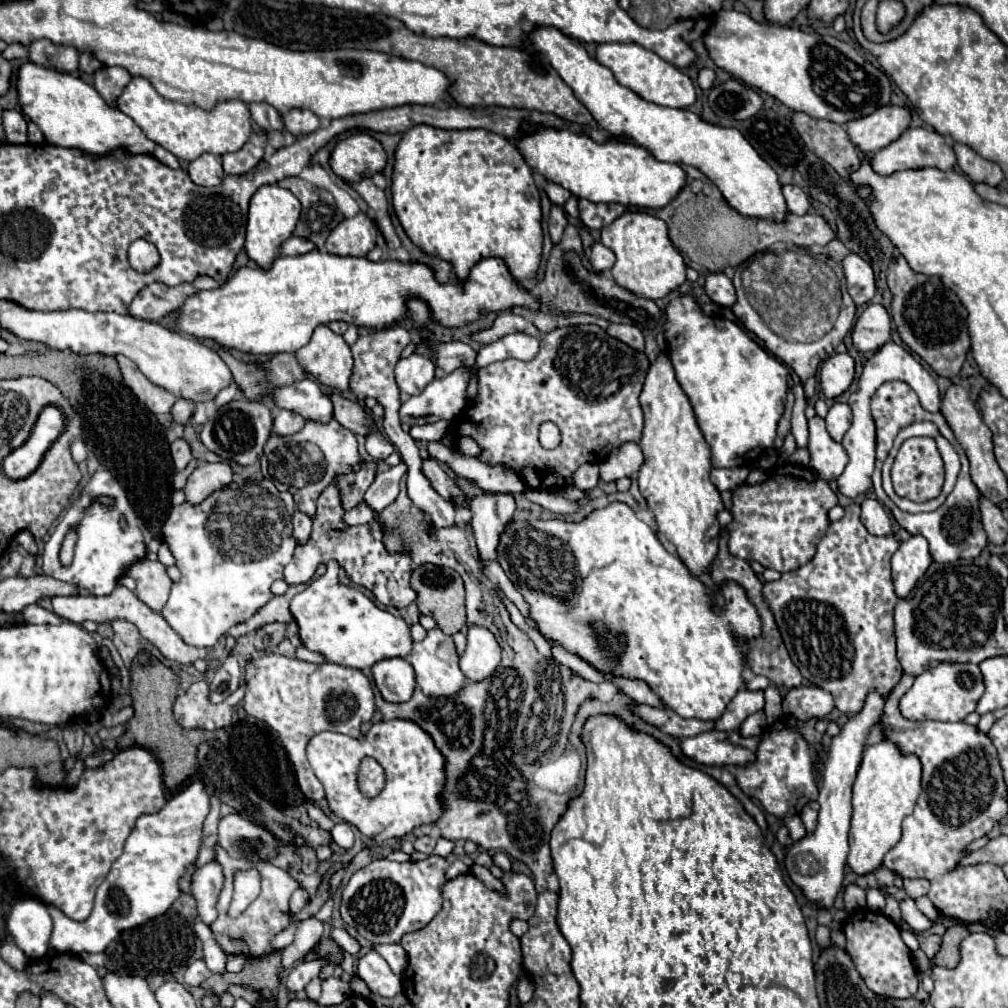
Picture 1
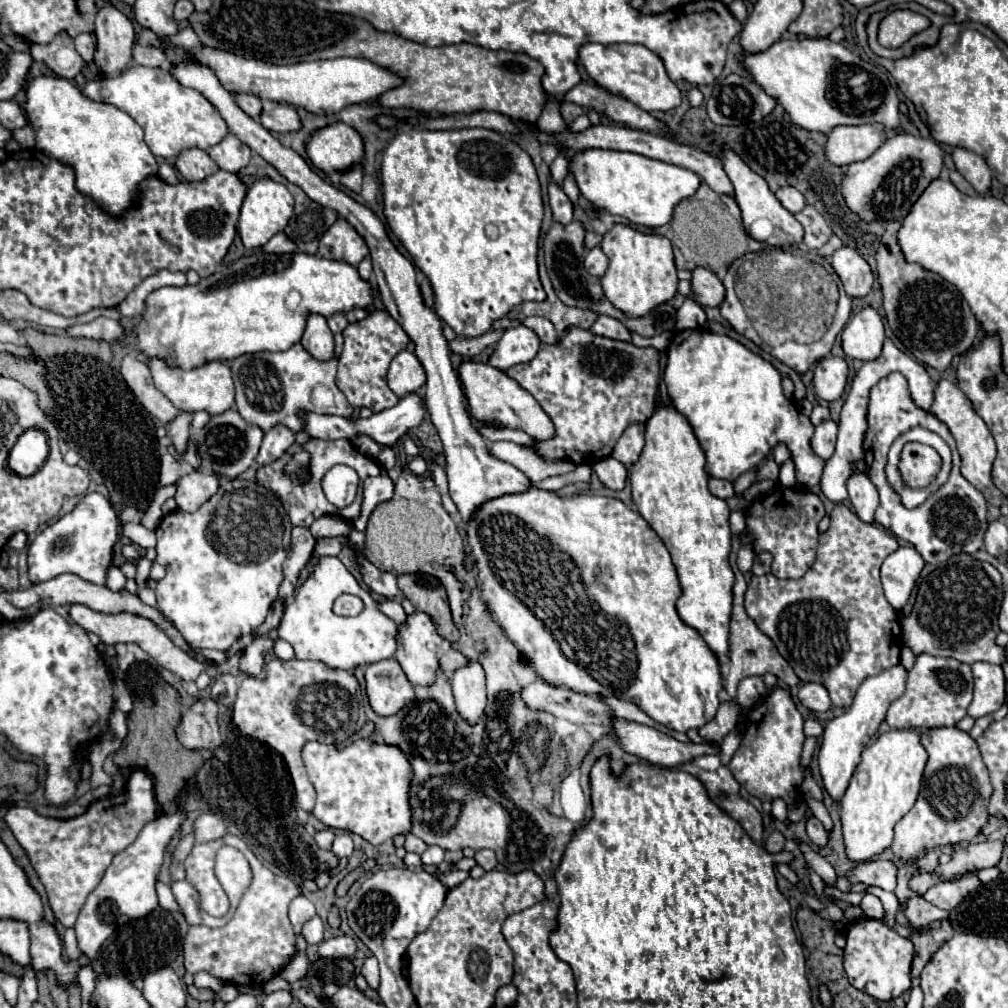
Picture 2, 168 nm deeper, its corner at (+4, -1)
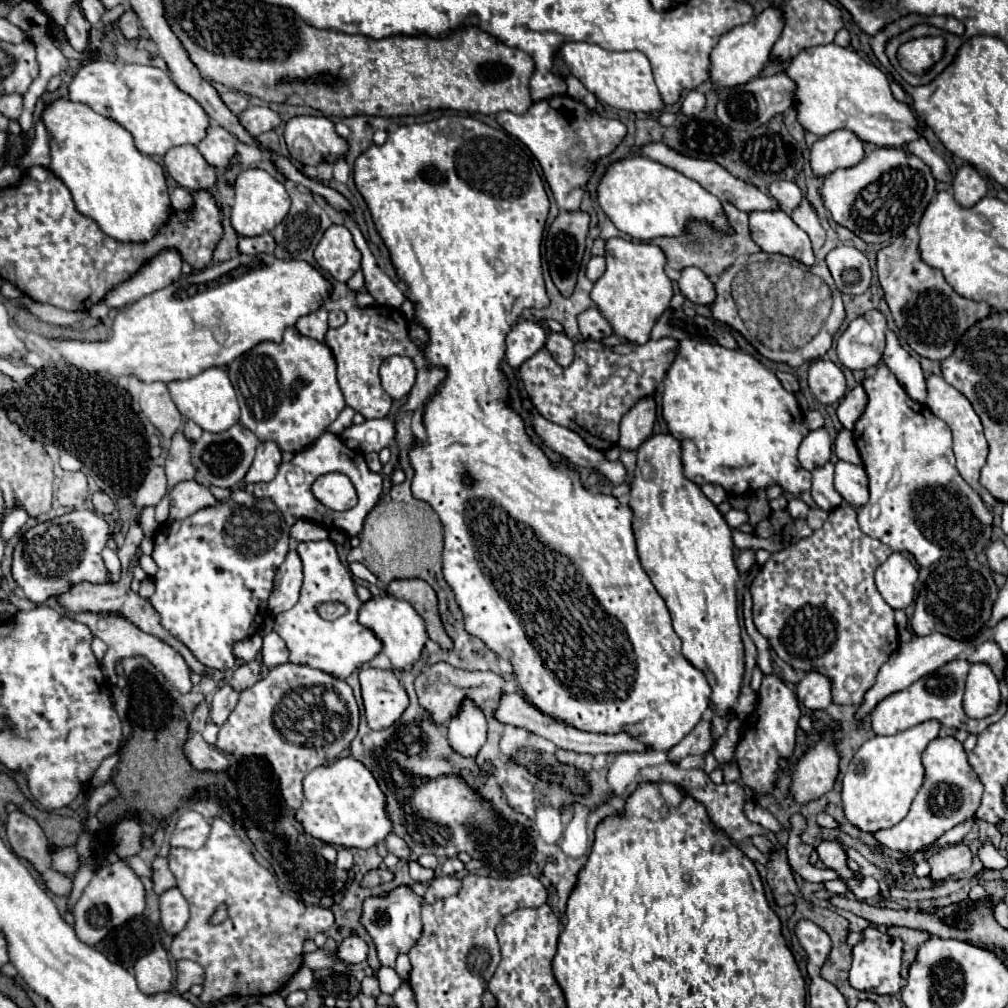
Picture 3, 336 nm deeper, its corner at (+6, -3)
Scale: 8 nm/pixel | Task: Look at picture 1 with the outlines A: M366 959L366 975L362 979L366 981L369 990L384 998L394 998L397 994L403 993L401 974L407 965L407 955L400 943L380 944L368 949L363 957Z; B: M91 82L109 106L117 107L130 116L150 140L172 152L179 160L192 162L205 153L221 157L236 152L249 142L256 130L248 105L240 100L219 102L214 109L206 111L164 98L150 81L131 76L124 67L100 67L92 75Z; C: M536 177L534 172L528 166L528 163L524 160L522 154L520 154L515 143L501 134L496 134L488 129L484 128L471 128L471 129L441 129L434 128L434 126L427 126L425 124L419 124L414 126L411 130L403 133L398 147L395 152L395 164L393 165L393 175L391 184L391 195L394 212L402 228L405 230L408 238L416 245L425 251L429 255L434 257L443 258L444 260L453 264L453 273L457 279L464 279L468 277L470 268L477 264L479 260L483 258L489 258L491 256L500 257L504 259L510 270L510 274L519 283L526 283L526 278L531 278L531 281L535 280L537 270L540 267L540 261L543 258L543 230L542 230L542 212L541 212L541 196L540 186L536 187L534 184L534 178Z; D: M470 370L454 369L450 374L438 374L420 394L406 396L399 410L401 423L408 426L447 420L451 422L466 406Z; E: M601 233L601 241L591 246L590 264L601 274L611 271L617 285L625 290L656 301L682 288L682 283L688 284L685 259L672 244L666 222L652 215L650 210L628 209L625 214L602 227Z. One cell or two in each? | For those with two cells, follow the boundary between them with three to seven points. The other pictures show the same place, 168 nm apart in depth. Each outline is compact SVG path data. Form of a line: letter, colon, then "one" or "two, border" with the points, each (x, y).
A: two, border (374, 948), (383, 957), (387, 965), (400, 977)
B: two, border (132, 76), (118, 96), (117, 106)
C: one
D: one
E: two, border (601, 240), (615, 256), (611, 270)

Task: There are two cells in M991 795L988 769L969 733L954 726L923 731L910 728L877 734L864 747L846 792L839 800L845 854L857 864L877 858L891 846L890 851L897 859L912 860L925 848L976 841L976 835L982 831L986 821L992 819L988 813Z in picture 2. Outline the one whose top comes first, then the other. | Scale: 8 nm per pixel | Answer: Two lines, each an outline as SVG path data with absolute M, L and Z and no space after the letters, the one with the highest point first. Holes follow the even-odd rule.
M954 727L923 730L922 743L928 752L916 803L893 829L891 853L899 860L912 860L925 848L953 846L976 841L978 833L992 819L988 804L992 785L976 741Z
M919 729L891 730L877 734L862 751L860 762L856 765L848 782L846 792L839 800L840 819L844 837L845 854L854 863L862 863L880 856L891 846L893 829L896 823L912 809L916 803L925 766L928 762L928 752L922 743L923 732Z

